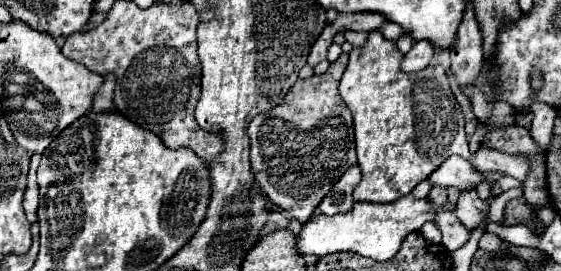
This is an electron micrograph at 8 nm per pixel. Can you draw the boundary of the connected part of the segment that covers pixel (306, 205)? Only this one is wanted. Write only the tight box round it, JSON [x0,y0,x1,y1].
[246,54,356,222]

